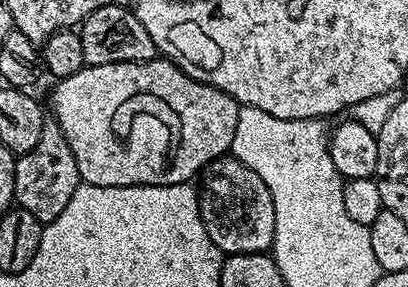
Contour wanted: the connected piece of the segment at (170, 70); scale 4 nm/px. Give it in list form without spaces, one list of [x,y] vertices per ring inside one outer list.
[[[154,58],[147,62],[123,62],[122,64],[91,64],[80,68],[71,78],[56,81],[57,93],[53,96],[53,112],[59,130],[63,130],[63,138],[67,138],[67,146],[71,146],[71,154],[75,154],[75,166],[79,170],[82,181],[91,186],[135,186],[136,184],[183,184],[192,181],[197,171],[206,169],[213,160],[224,157],[232,149],[235,138],[235,126],[239,126],[239,110],[237,103],[223,90],[210,84],[191,78],[182,68],[178,68],[170,60]]]

